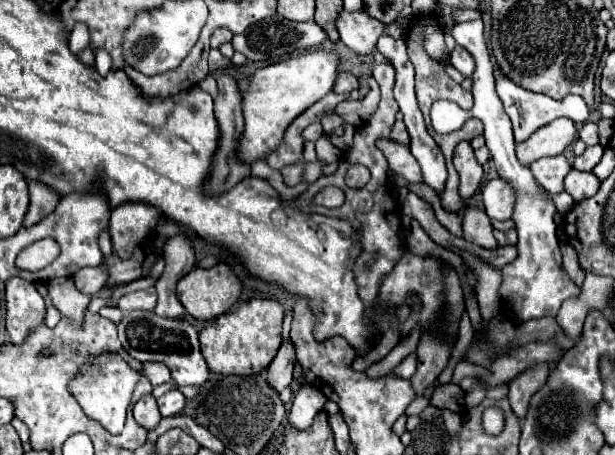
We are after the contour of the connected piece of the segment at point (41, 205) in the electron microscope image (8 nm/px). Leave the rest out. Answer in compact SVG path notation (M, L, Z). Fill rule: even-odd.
M29 182L29 210L25 214L25 228L41 222L47 214L51 214L57 206L57 194L43 186L41 182Z

